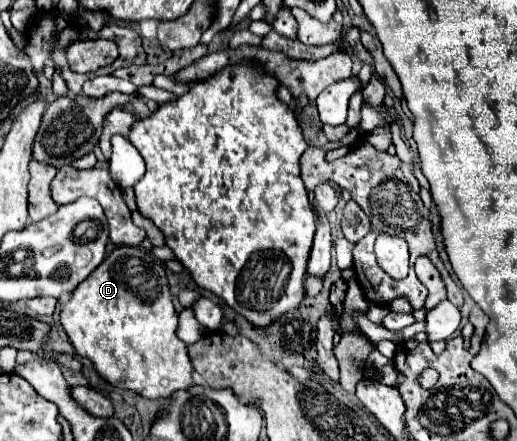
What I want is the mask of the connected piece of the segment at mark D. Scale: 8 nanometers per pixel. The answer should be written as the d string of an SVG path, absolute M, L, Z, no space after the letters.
M117 246L71 294L61 310L61 324L79 356L89 358L95 370L113 386L133 390L145 398L169 398L175 390L193 384L193 366L187 356L187 344L175 336L177 314L171 302L165 268L137 246Z

